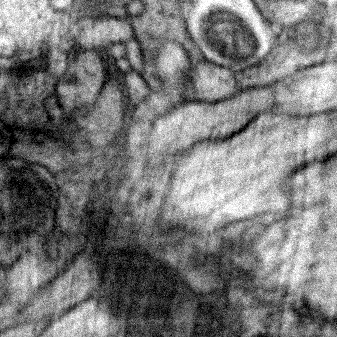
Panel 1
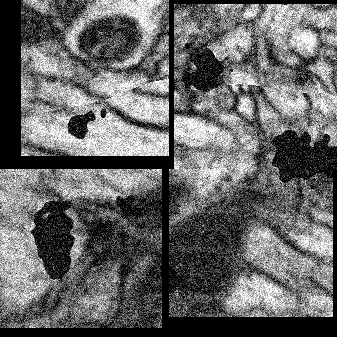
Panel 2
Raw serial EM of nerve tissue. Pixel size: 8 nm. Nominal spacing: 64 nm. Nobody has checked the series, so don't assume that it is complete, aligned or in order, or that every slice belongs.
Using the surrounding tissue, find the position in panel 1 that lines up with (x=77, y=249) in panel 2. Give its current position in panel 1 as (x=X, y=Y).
(x=271, y=261)

